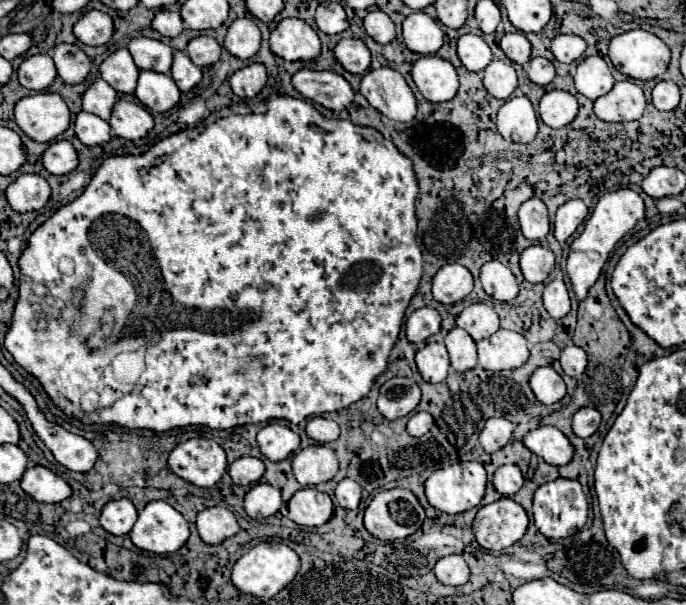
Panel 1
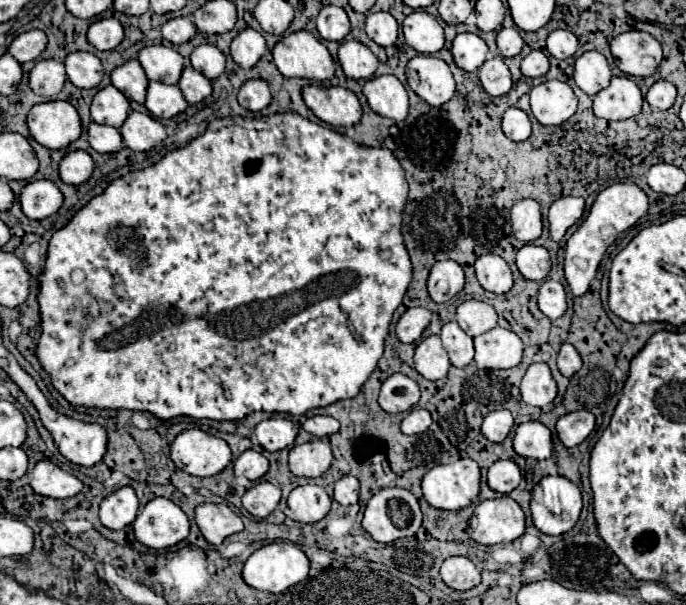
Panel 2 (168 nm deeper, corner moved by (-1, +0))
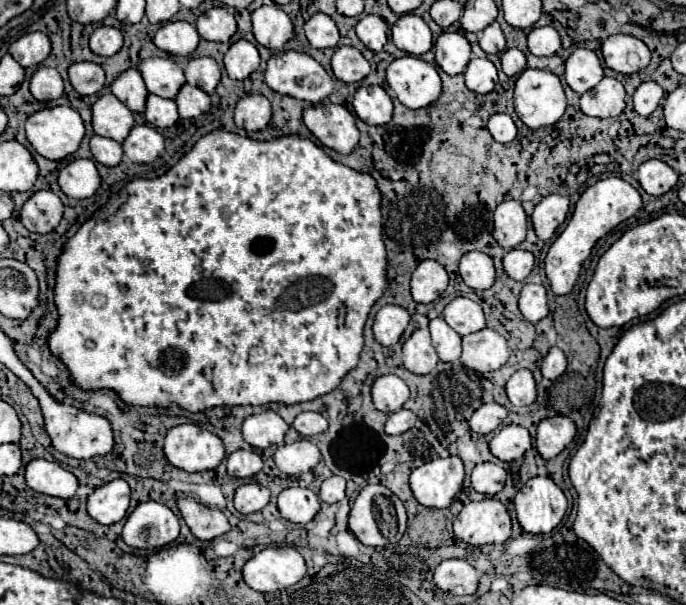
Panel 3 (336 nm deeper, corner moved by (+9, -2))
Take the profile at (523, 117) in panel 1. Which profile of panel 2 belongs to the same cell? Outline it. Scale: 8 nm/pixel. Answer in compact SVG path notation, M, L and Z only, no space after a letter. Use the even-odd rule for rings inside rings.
M510 107L502 117L502 131L512 141L526 141L530 137L530 133L532 133L528 113L524 113L518 107Z

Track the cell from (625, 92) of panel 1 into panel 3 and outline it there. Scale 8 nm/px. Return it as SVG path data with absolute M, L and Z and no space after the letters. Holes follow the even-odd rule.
M604 77L580 97L580 109L590 117L618 117L626 109L626 89L618 79Z

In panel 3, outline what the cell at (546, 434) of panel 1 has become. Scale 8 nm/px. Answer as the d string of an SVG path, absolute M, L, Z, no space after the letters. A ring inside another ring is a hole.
M508 425L500 429L490 441L490 451L500 461L516 461L522 459L532 449L532 437L528 429L520 425Z

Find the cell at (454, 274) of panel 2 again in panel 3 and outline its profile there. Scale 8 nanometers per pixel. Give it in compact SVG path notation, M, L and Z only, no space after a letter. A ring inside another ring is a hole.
M422 261L412 273L410 289L416 303L436 301L448 287L448 273L436 261Z

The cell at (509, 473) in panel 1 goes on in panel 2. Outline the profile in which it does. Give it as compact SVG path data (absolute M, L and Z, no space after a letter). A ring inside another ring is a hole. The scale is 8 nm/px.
M496 461L488 469L488 487L500 495L508 495L522 481L520 469L514 461Z

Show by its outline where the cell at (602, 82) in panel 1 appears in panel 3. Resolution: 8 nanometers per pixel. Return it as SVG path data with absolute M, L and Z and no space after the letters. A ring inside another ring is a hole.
M576 49L568 59L566 59L566 73L564 79L570 85L572 91L576 93L586 93L592 87L596 87L604 77L600 59L596 57L594 51L590 49Z

